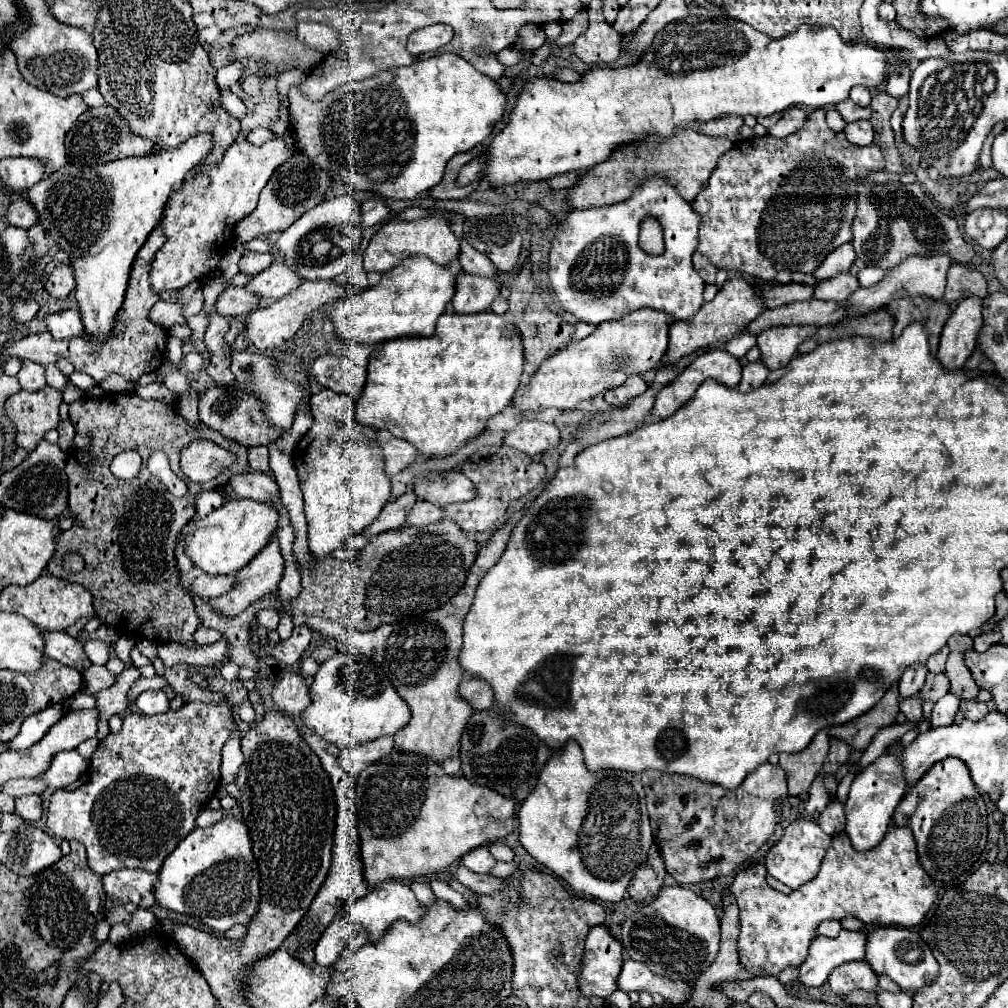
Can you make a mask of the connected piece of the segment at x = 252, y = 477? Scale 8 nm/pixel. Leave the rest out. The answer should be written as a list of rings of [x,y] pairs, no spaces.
[[[244,472],[234,474],[228,480],[228,486],[232,488],[236,498],[250,498],[258,502],[270,502],[274,496],[278,496],[278,484],[272,476],[264,472]]]

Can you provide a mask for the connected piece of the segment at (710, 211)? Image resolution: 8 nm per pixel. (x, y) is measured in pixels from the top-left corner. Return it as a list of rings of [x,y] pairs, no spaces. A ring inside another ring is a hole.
[[[822,108],[810,112],[804,120],[804,128],[786,138],[766,134],[736,142],[734,148],[718,160],[708,186],[694,200],[694,210],[702,216],[700,244],[692,258],[694,268],[706,284],[714,284],[718,270],[748,274],[764,282],[774,280],[780,270],[814,274],[832,250],[852,240],[852,222],[858,206],[856,186],[866,174],[882,168],[882,150],[876,144],[854,146],[846,140],[844,132],[832,132],[826,126]]]

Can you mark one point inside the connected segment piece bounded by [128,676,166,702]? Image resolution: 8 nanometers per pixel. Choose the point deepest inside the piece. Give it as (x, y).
(156, 683)

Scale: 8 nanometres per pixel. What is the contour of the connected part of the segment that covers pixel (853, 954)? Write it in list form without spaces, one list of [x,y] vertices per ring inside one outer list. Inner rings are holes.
[[[842,930],[838,938],[818,936],[810,944],[810,954],[800,966],[800,982],[806,986],[822,986],[836,966],[864,958],[866,932]]]

